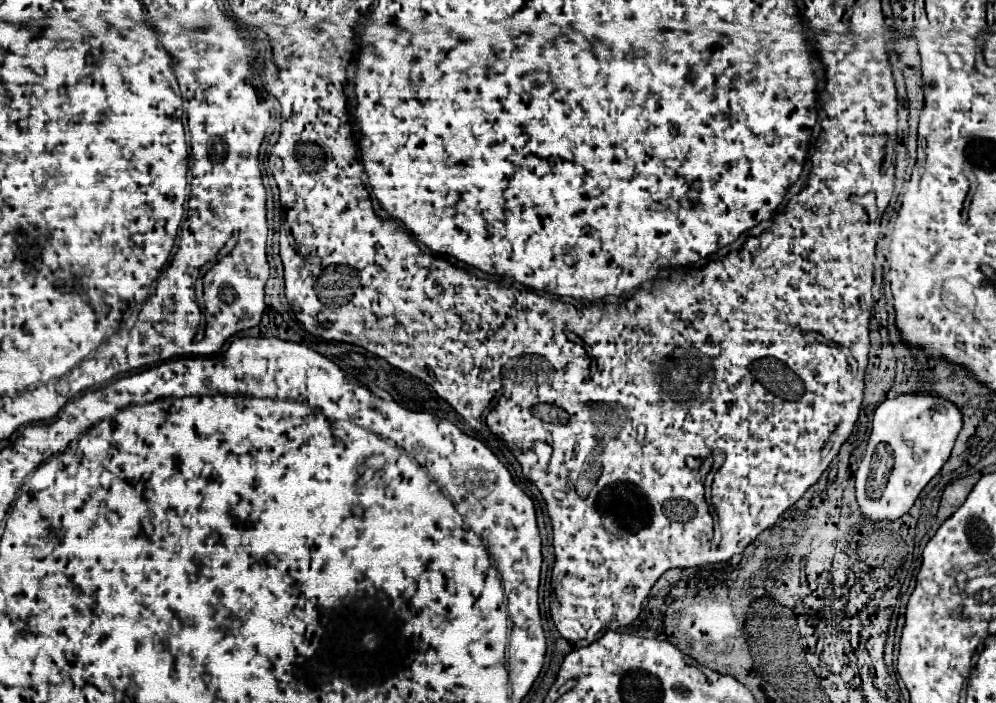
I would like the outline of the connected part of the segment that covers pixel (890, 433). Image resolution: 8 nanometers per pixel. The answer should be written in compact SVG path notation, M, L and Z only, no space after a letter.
M902 394L884 400L874 412L868 448L854 474L862 516L870 522L902 518L914 506L924 486L946 464L960 428L962 412L940 396Z

